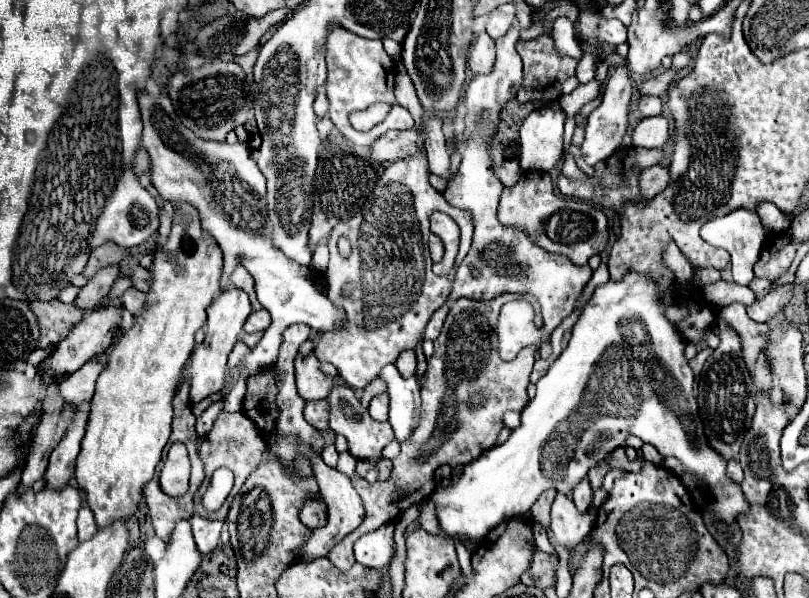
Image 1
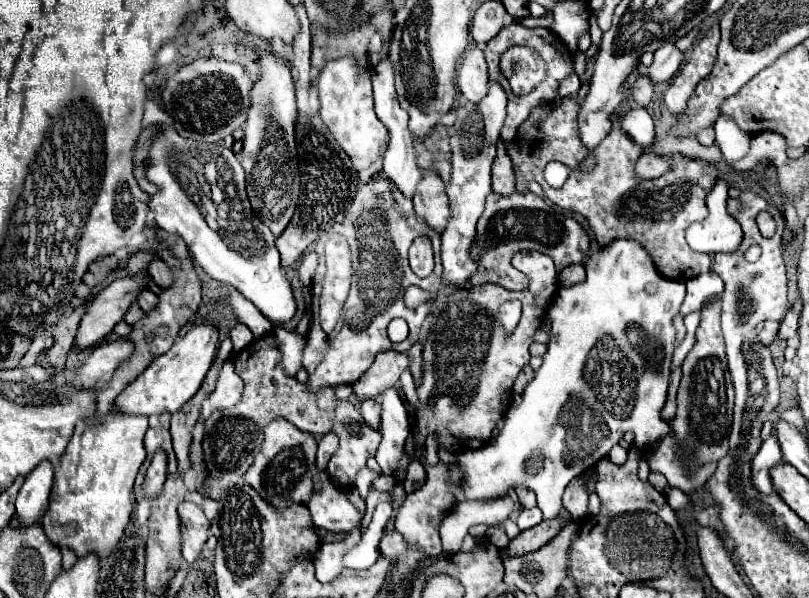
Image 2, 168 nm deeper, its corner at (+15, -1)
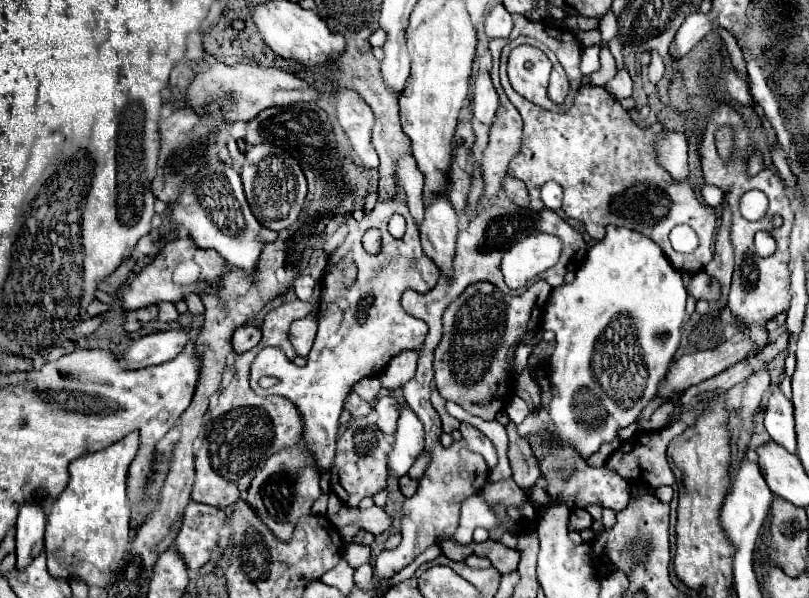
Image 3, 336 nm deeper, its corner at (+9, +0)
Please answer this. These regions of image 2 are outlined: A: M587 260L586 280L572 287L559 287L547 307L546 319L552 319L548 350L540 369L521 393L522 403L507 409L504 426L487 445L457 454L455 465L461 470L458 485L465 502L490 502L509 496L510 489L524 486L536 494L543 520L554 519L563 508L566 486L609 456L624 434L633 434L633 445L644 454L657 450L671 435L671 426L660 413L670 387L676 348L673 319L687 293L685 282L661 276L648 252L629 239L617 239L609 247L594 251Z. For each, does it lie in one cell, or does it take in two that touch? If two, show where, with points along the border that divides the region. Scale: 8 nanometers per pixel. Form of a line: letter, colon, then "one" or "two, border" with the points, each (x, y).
A: one

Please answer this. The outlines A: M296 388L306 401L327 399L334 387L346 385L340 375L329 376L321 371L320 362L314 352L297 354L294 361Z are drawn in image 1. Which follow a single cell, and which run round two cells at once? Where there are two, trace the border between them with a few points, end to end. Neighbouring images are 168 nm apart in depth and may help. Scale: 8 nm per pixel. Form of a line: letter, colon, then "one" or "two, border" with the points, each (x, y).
A: one

